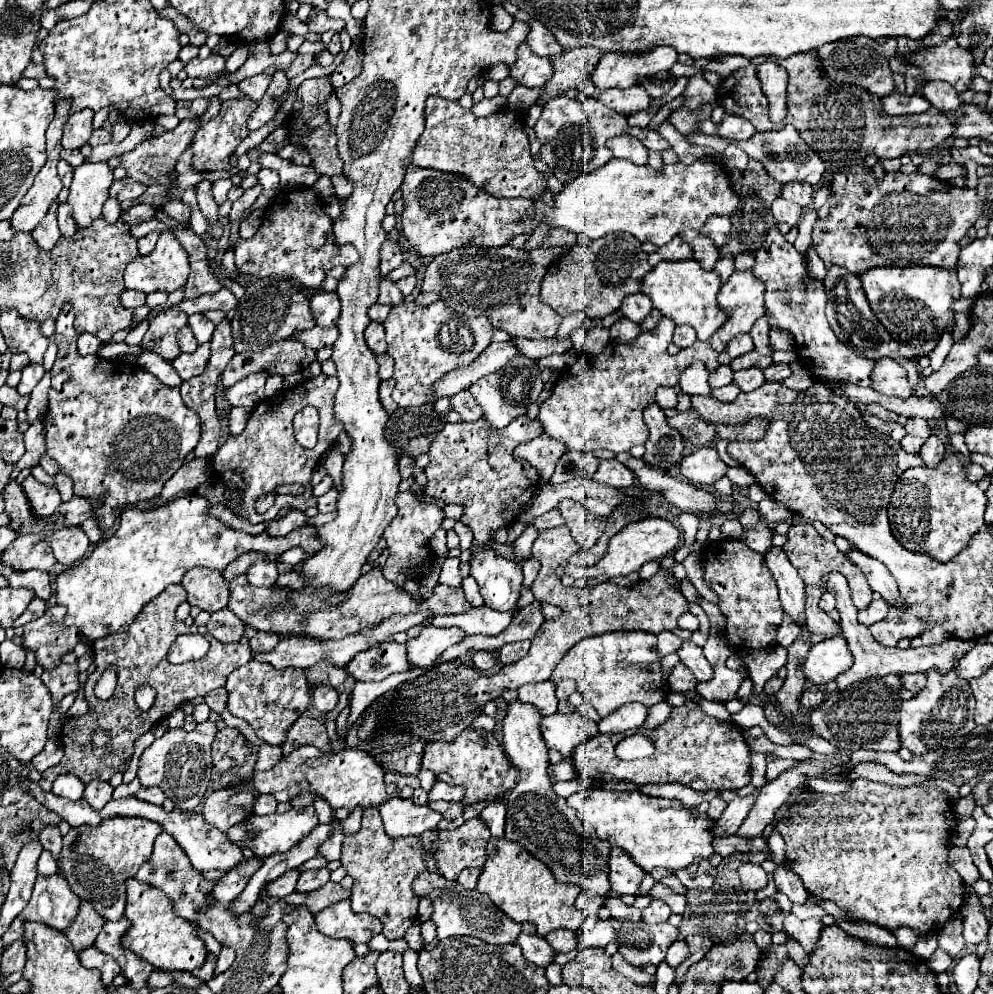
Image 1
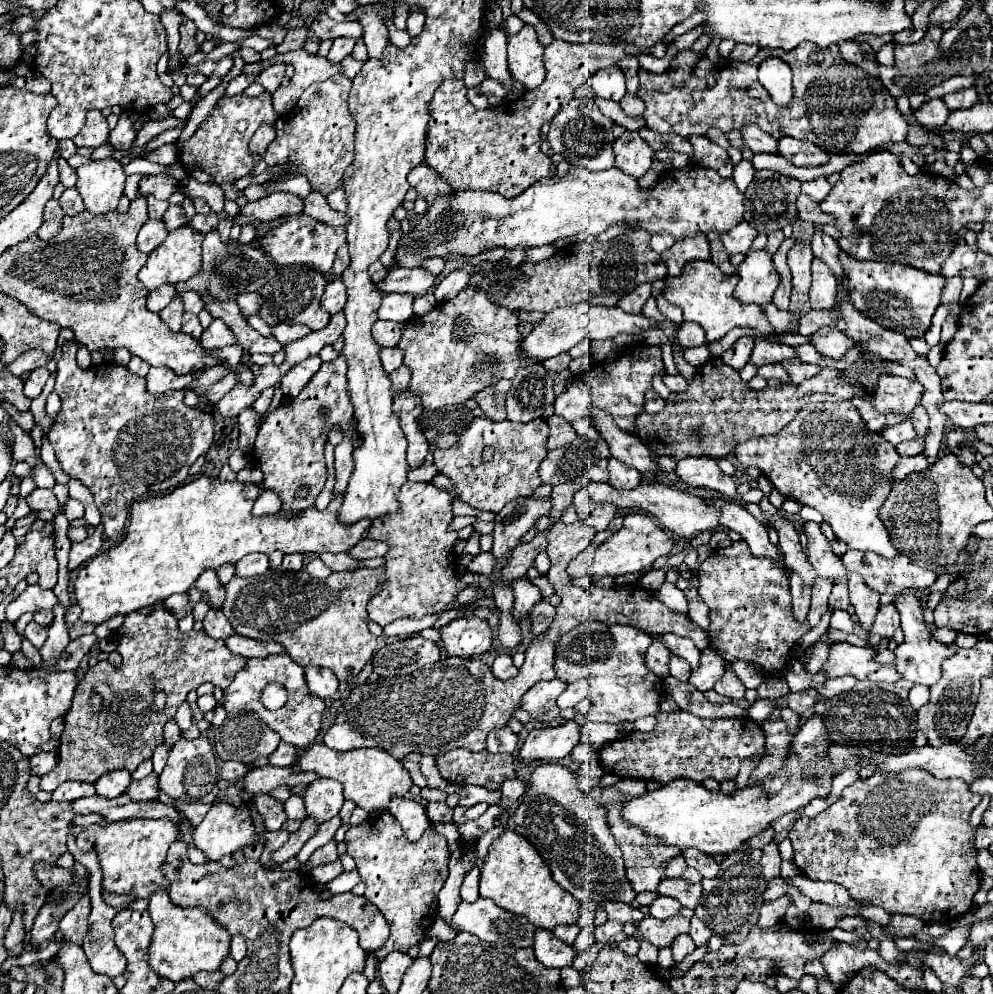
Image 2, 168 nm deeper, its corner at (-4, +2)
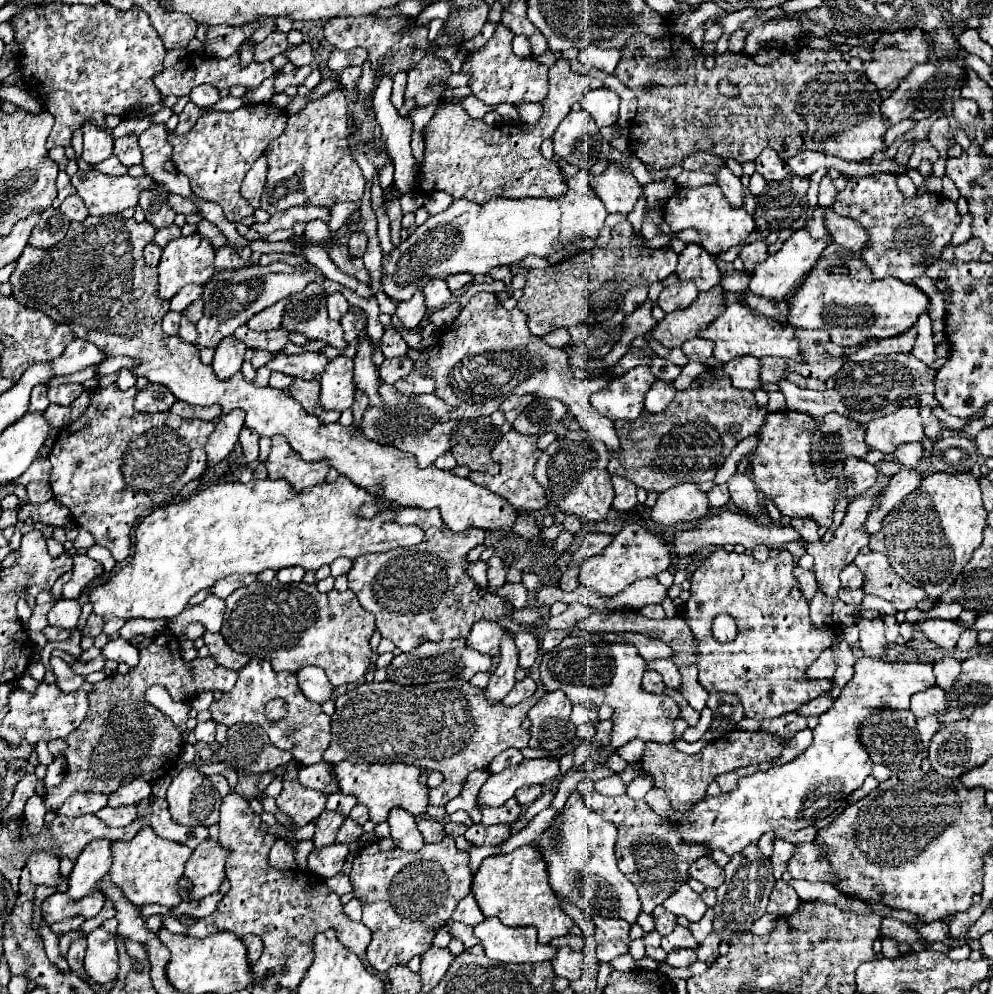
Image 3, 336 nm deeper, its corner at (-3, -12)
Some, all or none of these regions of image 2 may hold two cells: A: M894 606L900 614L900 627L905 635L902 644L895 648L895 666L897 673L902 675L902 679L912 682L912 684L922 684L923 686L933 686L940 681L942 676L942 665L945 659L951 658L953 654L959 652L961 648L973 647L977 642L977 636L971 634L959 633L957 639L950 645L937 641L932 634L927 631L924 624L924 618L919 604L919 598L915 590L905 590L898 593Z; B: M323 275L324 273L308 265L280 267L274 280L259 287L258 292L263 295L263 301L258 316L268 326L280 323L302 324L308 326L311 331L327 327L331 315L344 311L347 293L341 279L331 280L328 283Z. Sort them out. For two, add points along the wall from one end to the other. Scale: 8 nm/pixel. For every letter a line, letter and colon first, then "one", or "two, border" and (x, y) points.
A: one
B: two, border (328, 283), (324, 288), (320, 304), (332, 314)

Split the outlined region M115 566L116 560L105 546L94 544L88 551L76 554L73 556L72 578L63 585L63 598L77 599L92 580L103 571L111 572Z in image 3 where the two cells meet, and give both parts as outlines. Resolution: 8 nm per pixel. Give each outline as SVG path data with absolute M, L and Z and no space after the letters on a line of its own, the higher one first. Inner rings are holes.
M94 544L88 551L85 552L88 556L91 556L93 560L97 560L104 567L104 572L109 573L116 566L116 560L114 560L112 553L105 546L99 546Z
M85 552L73 556L72 575L63 586L63 598L77 599L92 580L103 574L104 567Z

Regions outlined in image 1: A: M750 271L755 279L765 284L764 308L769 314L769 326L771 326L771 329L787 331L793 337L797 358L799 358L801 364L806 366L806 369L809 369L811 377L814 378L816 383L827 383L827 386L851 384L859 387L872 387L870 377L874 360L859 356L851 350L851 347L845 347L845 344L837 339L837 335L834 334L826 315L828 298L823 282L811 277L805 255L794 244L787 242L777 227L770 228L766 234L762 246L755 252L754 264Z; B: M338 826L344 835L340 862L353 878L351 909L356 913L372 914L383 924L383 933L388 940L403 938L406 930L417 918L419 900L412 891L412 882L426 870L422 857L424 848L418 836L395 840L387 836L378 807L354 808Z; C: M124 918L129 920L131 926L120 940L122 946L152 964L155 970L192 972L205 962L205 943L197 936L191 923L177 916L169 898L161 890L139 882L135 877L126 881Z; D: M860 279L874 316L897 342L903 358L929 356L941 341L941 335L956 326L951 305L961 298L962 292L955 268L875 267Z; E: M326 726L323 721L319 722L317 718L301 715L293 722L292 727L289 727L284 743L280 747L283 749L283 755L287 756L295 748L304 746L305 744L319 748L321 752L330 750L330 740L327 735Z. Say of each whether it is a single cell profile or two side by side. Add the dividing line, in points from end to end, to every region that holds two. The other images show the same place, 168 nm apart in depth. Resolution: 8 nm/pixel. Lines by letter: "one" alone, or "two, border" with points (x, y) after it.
A: one
B: two, border (364, 809), (361, 812), (360, 828), (344, 837)
C: one
D: one
E: one

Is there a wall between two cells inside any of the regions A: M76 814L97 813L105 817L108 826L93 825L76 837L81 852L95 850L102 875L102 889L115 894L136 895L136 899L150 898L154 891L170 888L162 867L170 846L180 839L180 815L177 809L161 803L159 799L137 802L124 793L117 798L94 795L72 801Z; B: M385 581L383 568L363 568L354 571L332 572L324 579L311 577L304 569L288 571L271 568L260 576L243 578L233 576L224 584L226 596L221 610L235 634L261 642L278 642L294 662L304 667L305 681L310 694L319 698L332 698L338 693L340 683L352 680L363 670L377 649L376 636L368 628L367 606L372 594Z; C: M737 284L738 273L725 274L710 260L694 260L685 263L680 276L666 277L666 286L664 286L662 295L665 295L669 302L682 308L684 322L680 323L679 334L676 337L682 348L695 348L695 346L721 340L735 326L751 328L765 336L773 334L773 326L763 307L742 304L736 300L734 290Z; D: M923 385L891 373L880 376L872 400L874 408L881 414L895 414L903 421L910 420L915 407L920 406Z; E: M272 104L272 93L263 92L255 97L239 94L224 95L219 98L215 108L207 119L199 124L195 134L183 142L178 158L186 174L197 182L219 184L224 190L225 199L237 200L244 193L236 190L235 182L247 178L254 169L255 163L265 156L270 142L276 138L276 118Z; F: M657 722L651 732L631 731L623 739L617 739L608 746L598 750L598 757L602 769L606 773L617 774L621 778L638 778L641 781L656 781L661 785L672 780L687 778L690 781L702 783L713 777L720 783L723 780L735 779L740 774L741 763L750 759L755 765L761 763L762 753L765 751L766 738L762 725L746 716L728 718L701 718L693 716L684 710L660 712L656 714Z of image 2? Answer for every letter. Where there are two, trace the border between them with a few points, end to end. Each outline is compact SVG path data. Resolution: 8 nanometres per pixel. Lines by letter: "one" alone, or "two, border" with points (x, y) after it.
A: two, border (109, 823), (133, 817), (170, 817), (178, 824)
B: two, border (304, 667), (310, 664), (327, 667), (340, 682)
C: two, border (684, 321), (688, 320), (696, 323), (704, 331), (707, 342)
D: one
E: two, border (273, 125), (262, 125), (248, 142), (248, 149), (255, 162)
F: one

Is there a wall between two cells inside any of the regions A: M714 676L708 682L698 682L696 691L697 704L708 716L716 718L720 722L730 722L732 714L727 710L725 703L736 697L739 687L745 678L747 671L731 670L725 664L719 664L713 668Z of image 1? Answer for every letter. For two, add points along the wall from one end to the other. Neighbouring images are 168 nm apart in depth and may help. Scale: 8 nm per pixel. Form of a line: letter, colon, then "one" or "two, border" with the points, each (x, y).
A: two, border (698, 696), (701, 695), (709, 700), (718, 700), (724, 703)

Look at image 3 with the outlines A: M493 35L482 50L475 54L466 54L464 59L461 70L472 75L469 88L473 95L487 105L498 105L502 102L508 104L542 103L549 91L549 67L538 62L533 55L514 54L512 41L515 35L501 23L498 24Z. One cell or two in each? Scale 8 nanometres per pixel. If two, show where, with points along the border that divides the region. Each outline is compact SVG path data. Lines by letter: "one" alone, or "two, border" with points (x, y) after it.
A: one

